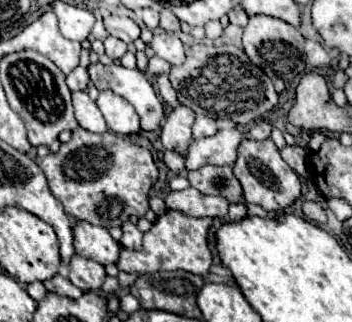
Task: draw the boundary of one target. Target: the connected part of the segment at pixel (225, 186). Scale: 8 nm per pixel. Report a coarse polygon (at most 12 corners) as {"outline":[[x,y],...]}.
{"outline":[[205,165],[189,171],[191,187],[221,195],[229,203],[243,199],[231,167]]}

